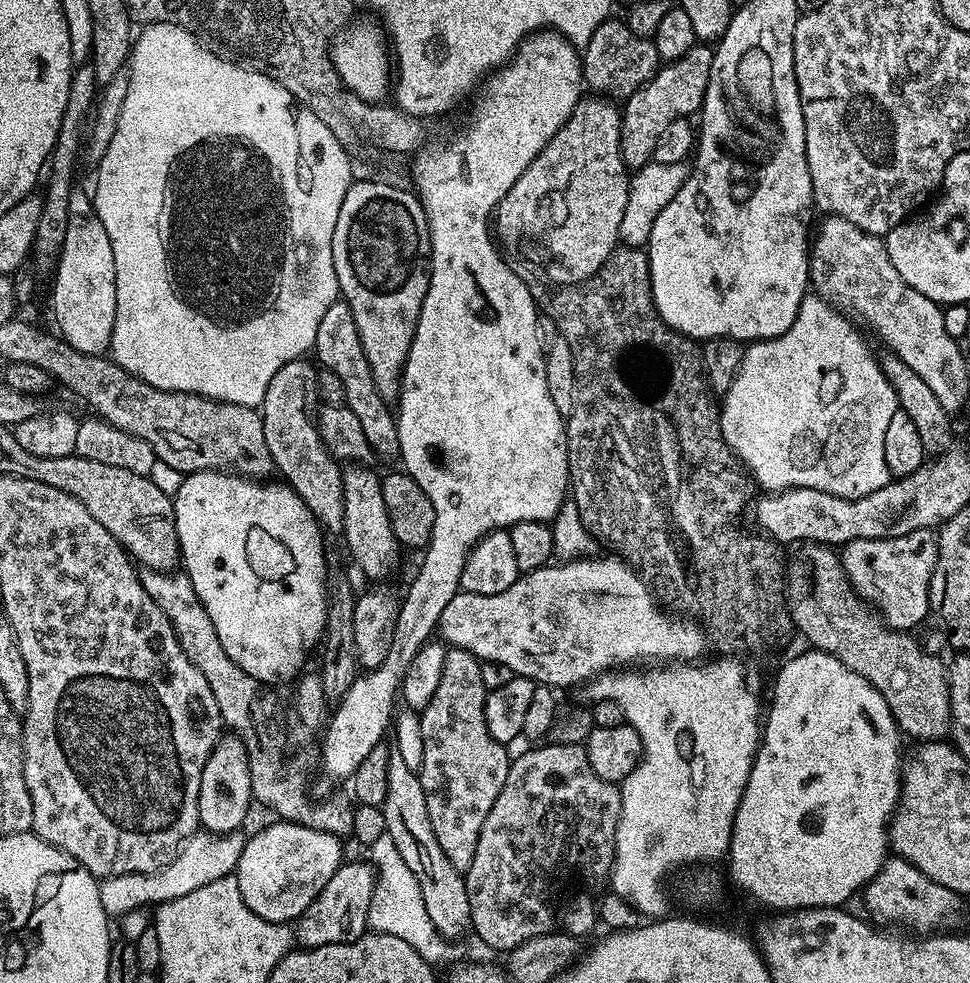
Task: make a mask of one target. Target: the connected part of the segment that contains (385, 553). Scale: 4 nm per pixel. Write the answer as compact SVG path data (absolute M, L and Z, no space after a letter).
M348 466L343 469L342 502L344 503L344 530L342 541L348 547L352 560L372 579L384 582L396 568L398 545L394 530L390 530L390 518L386 514L386 502L382 499L381 477L375 476L368 466Z

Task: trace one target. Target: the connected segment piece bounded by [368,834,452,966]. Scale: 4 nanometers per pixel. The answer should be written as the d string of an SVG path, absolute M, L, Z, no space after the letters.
M387 834L378 838L370 847L373 861L392 860L392 880L377 879L374 898L370 902L370 914L368 926L373 932L382 934L394 934L394 938L402 938L409 946L414 946L418 954L427 964L441 966L452 956L452 948L449 941L430 922L430 914L426 914L426 902L422 902L422 890L418 886L418 878L414 878L414 870L406 866L402 854L398 854L398 846L394 846L394 838Z

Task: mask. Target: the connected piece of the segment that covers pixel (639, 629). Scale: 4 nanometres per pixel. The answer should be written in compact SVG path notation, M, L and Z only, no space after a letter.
M608 554L608 557L597 555L595 558L581 558L578 560L565 560L563 562L553 563L546 568L539 568L527 574L521 574L516 577L513 584L502 594L470 594L469 592L457 592L450 598L450 606L440 616L438 632L441 632L443 643L453 648L461 648L470 654L474 654L477 660L483 662L506 662L510 670L518 676L525 676L530 681L540 686L547 686L553 690L560 688L572 688L575 684L583 685L585 682L591 682L597 676L609 671L620 670L625 666L636 666L639 660L656 660L652 662L696 662L701 659L704 652L704 640L706 633L695 619L685 618L683 615L673 615L673 620L663 612L665 609L658 603L651 587L642 579L639 572L632 568L623 560L615 555Z

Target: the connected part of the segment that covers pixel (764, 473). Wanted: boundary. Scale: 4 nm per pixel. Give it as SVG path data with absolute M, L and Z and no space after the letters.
M809 294L802 298L802 306L798 306L794 326L790 326L790 330L786 330L786 334L776 336L772 340L757 340L745 347L742 366L738 370L730 390L723 393L722 403L719 405L720 433L724 441L728 443L728 449L737 456L753 477L760 476L761 486L769 493L783 492L786 488L813 488L842 498L857 500L862 498L866 492L878 490L880 485L888 483L890 473L886 466L884 447L886 446L886 430L890 427L890 418L894 418L894 414L898 411L896 392L885 378L879 359L875 355L872 357L871 350L864 345L859 330L861 331L847 315L833 308L831 304L825 303L818 294Z

